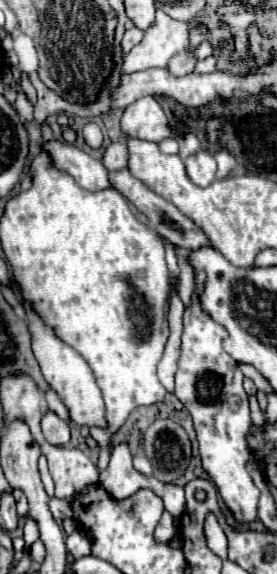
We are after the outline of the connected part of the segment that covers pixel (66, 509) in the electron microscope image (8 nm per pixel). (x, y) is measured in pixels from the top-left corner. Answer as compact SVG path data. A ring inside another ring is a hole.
M57 497L49 499L49 511L53 513L55 519L71 517L71 507L69 505L69 501L65 501L65 499L57 499Z

